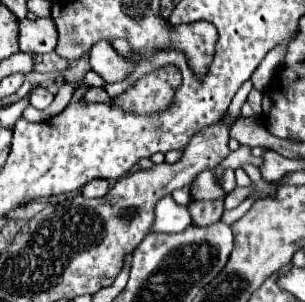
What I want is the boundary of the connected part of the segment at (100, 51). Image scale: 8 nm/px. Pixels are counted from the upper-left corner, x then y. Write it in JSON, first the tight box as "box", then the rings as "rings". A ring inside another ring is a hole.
{"box":[90,40,132,84],"rings":[[[102,40],[102,42],[94,44],[94,48],[90,50],[90,68],[106,84],[110,84],[110,82],[122,80],[132,70],[132,64],[122,62],[122,58],[116,54],[116,50],[110,46],[110,42]]]}

